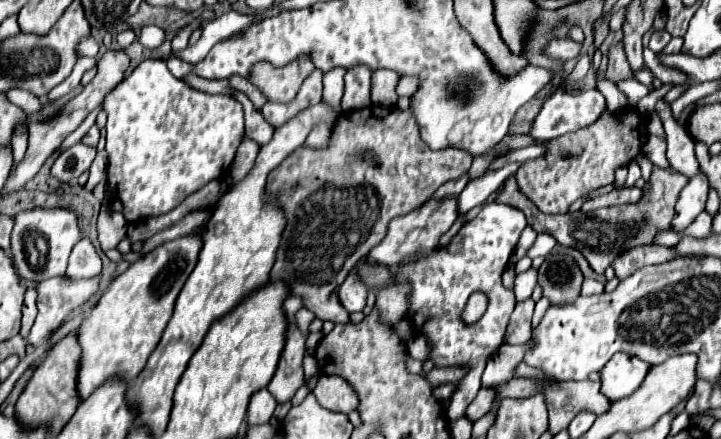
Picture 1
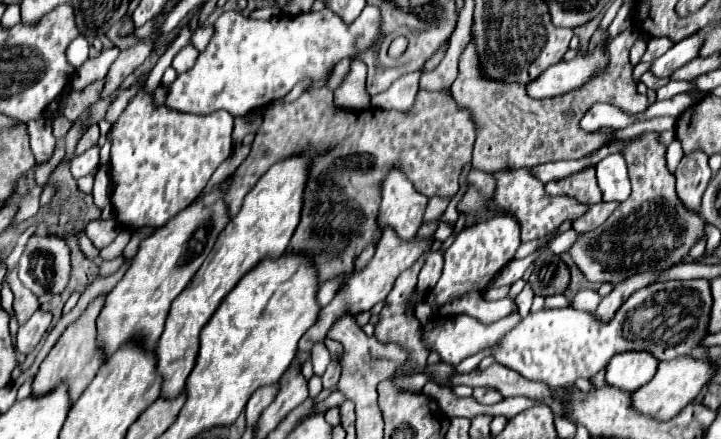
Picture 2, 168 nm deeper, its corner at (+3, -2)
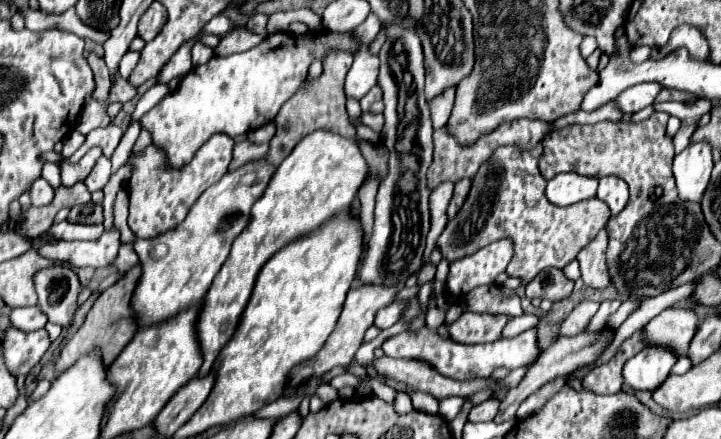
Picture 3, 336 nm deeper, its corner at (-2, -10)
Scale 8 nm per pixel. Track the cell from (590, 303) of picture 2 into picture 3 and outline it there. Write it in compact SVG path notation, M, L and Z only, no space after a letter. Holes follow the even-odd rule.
M588 298L580 300L580 302L574 306L574 310L570 312L570 316L562 322L560 336L578 334L580 330L584 330L584 328L590 324L590 320L592 320L592 316L594 316L596 312L598 312L598 302L588 300Z

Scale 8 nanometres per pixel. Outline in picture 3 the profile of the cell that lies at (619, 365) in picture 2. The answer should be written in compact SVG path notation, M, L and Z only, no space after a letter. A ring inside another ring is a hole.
M648 346L624 364L622 370L624 384L632 390L652 392L670 374L676 360L678 358L672 356L672 350L660 350L656 346Z

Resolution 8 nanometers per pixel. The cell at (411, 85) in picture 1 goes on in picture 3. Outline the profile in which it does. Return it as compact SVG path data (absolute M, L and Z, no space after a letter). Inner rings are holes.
M450 86L450 88L446 88L442 94L434 96L434 98L428 102L434 128L440 128L442 124L448 122L450 112L452 112L452 106L454 106L454 92L456 92L456 86Z

